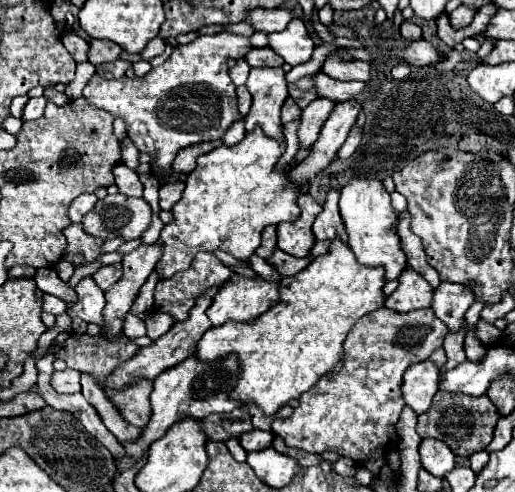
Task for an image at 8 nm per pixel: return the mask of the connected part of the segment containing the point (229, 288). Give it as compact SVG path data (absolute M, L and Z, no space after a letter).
M234 274L214 296L206 310L212 326L232 322L250 322L278 302L278 284L264 278L244 278Z

